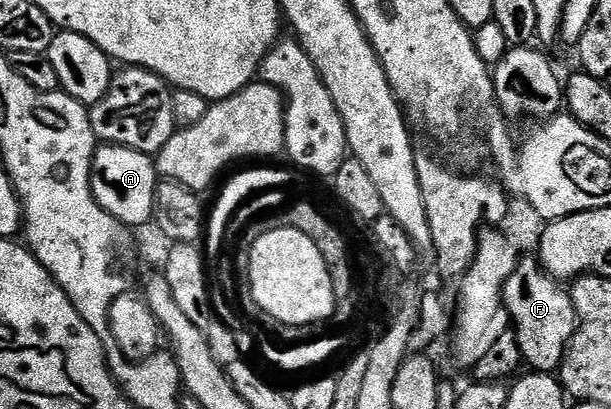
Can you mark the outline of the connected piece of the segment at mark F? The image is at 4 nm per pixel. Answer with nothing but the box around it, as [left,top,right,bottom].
[503,258,576,373]

